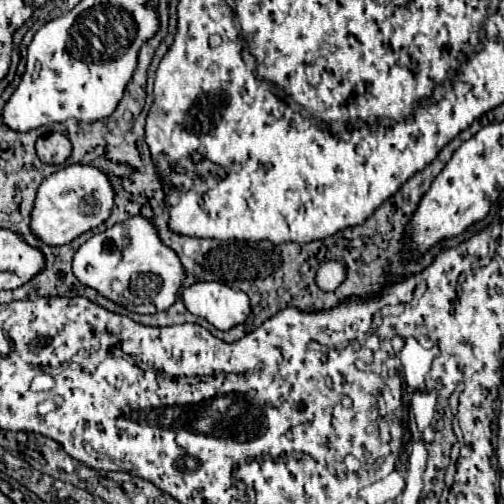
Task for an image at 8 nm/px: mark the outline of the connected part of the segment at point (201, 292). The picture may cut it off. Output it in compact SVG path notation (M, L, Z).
M194 283L182 291L186 309L212 323L220 331L240 325L250 315L250 299L246 293L220 283Z

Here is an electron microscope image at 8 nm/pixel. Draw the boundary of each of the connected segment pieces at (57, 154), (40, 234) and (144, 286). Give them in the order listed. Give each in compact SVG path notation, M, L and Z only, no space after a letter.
M48 133L44 137L38 137L36 141L36 153L48 165L64 163L70 151L72 151L72 145L64 133Z
M68 165L46 177L30 213L30 231L46 245L66 245L78 235L102 225L112 211L114 191L108 177L92 165Z
M140 215L130 217L128 221L122 221L102 233L92 235L74 253L72 271L82 285L96 289L102 297L106 297L106 299L110 299L134 313L166 311L178 299L178 291L182 287L182 277L184 277L184 269L182 269L182 263L178 261L178 255L172 249L168 249L166 245L162 245L158 233L154 233L154 223L146 217L140 217Z

